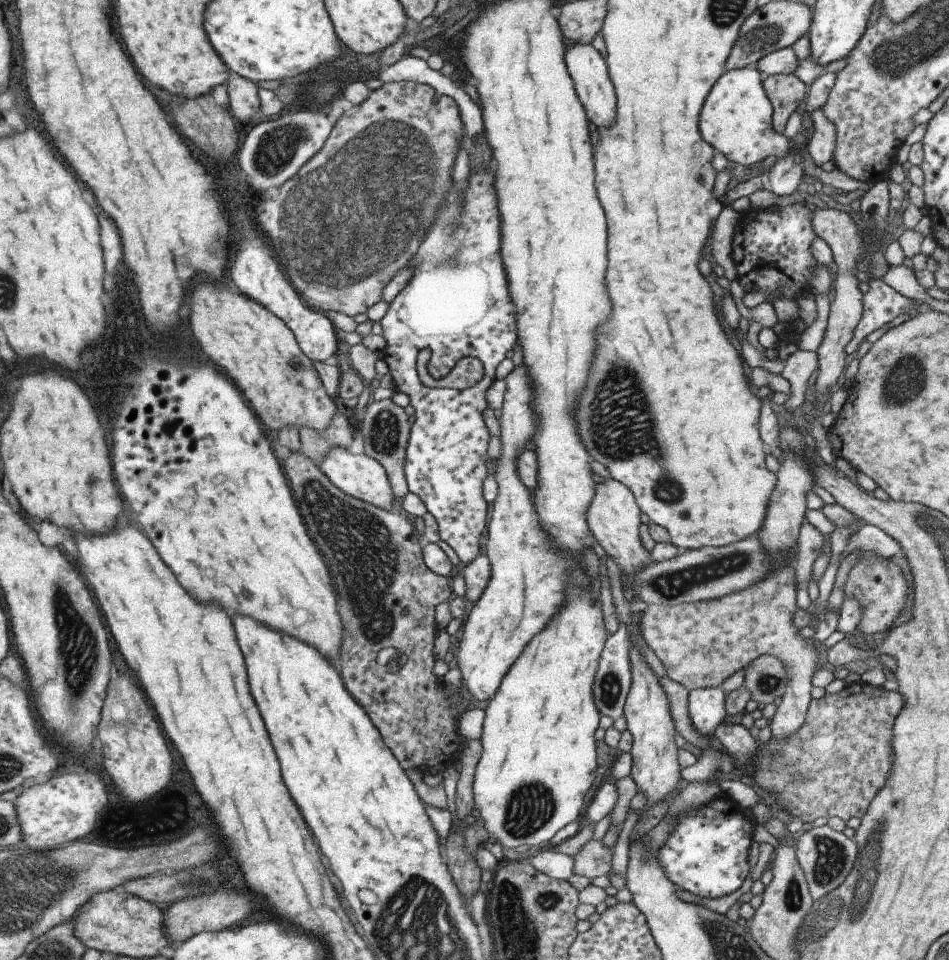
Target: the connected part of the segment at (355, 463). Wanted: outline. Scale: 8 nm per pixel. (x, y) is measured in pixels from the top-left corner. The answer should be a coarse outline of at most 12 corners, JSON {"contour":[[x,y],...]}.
{"contour":[[332,447],[317,466],[341,492],[384,511],[384,468]]}

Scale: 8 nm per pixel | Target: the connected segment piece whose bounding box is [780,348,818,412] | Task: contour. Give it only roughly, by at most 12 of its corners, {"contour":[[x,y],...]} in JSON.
{"contour":[[797,349],[783,362],[789,383],[788,412],[803,405],[809,376],[818,368],[815,351]]}

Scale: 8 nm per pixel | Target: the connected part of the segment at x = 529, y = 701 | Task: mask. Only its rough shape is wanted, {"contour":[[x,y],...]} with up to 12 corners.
{"contour":[[575,590],[484,706],[474,807],[512,851],[595,780],[601,602]]}

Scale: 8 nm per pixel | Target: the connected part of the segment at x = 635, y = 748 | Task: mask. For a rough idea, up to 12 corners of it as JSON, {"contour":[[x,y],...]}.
{"contour":[[637,646],[622,708],[646,806],[679,782],[674,720]]}

